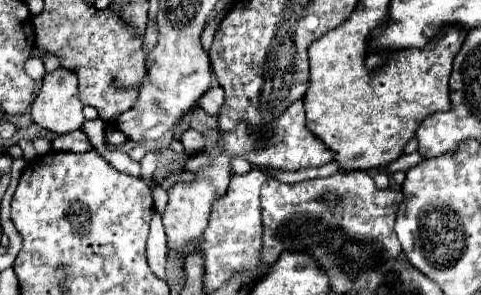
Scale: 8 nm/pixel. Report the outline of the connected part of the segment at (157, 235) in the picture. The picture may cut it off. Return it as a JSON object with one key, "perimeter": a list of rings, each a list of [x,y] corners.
{"perimeter":[[[152,213],[152,223],[150,223],[150,237],[148,237],[148,265],[152,273],[160,279],[166,279],[166,235],[164,227],[160,221],[160,213]]]}

